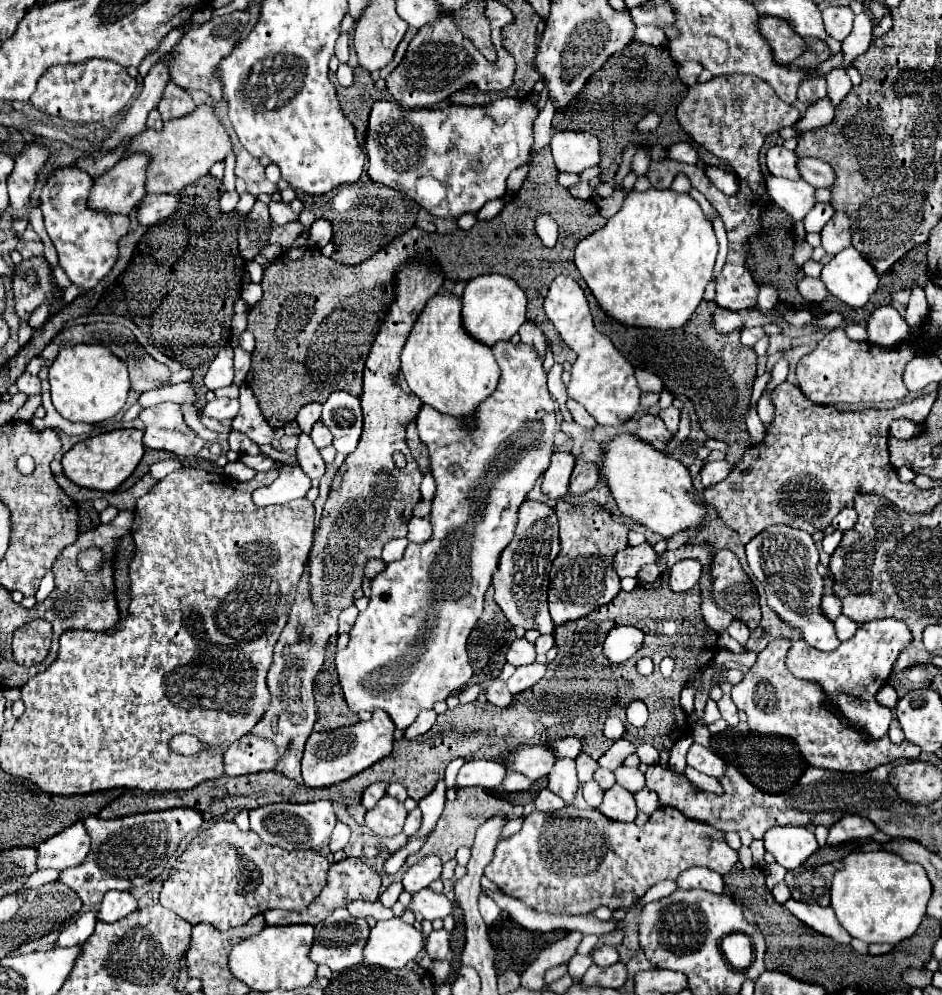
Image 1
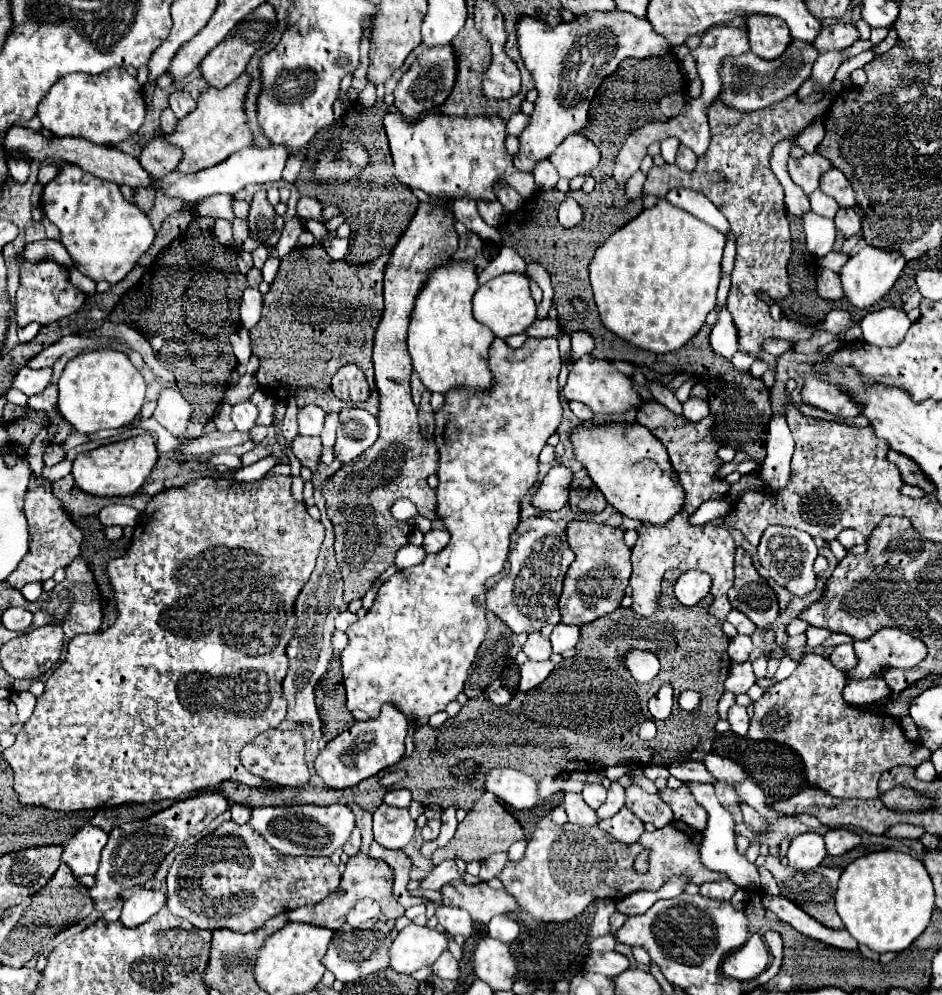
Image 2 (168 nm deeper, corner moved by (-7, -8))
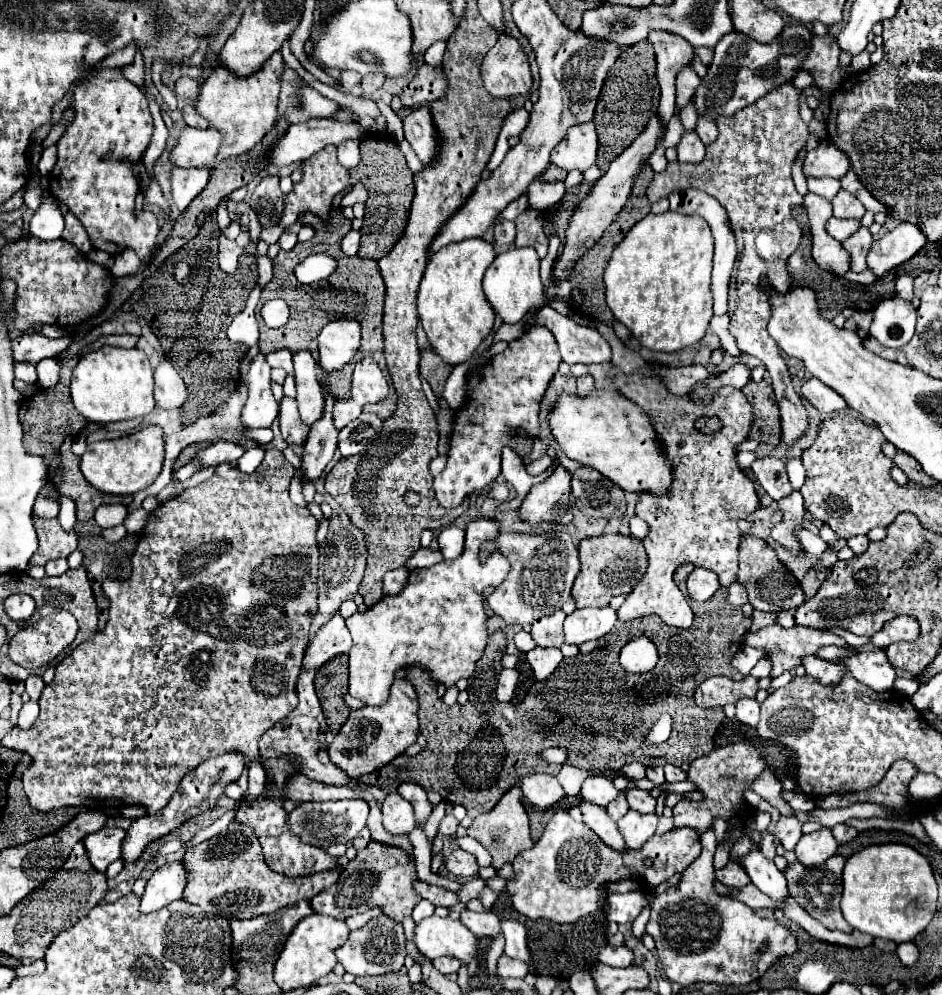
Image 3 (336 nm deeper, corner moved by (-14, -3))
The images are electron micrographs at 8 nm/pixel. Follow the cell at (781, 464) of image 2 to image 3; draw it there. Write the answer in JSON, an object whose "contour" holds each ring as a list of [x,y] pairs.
{"contour":[[[791,458],[791,460],[785,462],[785,466],[787,466],[787,474],[789,474],[789,480],[791,480],[793,488],[799,490],[803,486],[803,482],[805,482],[805,468],[803,468],[801,460],[799,458]]]}

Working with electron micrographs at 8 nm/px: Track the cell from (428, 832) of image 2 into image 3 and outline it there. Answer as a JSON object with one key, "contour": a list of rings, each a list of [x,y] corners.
{"contour":[[[445,816],[443,820],[441,820],[441,824],[439,824],[439,834],[443,834],[443,836],[453,836],[455,832],[457,832],[457,826],[459,826],[459,822],[453,818],[453,816]]]}

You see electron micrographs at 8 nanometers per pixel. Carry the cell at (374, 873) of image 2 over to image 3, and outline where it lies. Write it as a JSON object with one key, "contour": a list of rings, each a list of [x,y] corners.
{"contour":[[[371,840],[369,846],[357,852],[357,858],[343,868],[339,880],[311,900],[311,908],[319,914],[345,920],[353,914],[361,914],[379,906],[385,916],[401,924],[405,916],[411,916],[415,904],[421,900],[421,896],[415,892],[417,880],[415,856],[407,854],[403,848]]]}

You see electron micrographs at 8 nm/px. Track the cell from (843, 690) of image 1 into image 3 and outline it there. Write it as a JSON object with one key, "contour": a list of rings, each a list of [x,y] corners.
{"contour":[[[897,616],[895,620],[887,622],[873,638],[871,642],[877,646],[877,648],[887,648],[889,644],[893,642],[911,642],[911,640],[917,640],[919,638],[919,624],[913,616]]]}

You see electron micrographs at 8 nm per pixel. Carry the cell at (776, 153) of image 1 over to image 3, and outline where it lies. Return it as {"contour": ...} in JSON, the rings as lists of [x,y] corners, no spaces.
{"contour":[[[823,140],[819,148],[811,150],[803,160],[803,172],[813,178],[843,178],[849,170],[849,158],[835,148],[829,140]]]}

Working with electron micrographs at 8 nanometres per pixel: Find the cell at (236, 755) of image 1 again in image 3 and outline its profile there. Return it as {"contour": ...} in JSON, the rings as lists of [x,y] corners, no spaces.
{"contour":[[[301,714],[301,716],[287,716],[283,720],[279,720],[273,728],[269,728],[261,738],[259,738],[259,754],[261,758],[275,758],[275,756],[283,756],[283,754],[297,754],[301,758],[301,772],[317,782],[325,782],[325,784],[333,784],[333,786],[347,786],[349,784],[349,776],[337,768],[329,756],[327,756],[327,742],[325,742],[325,734],[319,728],[319,722],[311,716],[311,714]]]}

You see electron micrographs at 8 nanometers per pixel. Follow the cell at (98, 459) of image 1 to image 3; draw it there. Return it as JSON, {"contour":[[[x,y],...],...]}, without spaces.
{"contour":[[[147,426],[135,434],[115,438],[115,440],[99,440],[87,444],[85,454],[81,456],[81,472],[87,482],[107,494],[135,494],[155,482],[163,466],[163,428]]]}

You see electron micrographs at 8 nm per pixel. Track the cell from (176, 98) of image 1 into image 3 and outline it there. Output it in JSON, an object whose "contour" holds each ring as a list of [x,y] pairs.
{"contour":[[[181,76],[175,82],[175,94],[181,100],[195,100],[199,96],[199,84],[189,76]]]}

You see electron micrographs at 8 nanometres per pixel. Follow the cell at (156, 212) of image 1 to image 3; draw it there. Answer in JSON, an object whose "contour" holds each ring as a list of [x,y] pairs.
{"contour":[[[229,202],[229,216],[231,216],[231,220],[249,227],[250,238],[254,244],[258,243],[262,230],[262,226],[256,215],[256,212],[251,210],[251,206],[245,204],[245,202],[241,202],[241,204]]]}

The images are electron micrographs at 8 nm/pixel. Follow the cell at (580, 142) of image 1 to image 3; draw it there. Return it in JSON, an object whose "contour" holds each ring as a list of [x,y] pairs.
{"contour":[[[593,122],[575,124],[567,130],[565,138],[553,148],[551,162],[563,170],[585,172],[597,158],[597,132]]]}

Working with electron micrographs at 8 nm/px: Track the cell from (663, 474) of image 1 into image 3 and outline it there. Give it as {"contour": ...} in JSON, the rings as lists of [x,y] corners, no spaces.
{"contour":[[[593,390],[587,396],[559,394],[549,410],[549,428],[567,458],[599,470],[629,492],[663,494],[671,484],[671,462],[655,440],[649,416],[617,390]]]}

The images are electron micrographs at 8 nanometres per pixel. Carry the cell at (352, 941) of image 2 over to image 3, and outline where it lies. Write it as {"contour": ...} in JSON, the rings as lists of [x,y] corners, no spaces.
{"contour":[[[377,916],[369,920],[361,930],[355,930],[349,934],[349,940],[335,950],[337,960],[345,966],[345,970],[353,976],[377,976],[377,974],[387,974],[403,968],[403,960],[407,956],[405,950],[405,934],[403,926],[397,924],[395,920],[387,916]]]}

